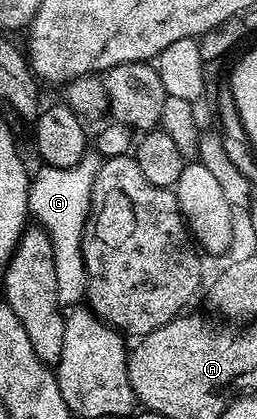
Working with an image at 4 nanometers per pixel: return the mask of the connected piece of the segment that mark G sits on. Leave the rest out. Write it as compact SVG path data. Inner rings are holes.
M86 153L85 157L79 160L71 168L55 168L54 166L42 165L39 173L29 184L29 213L32 221L40 229L47 232L51 240L51 248L55 256L55 284L57 285L57 295L62 307L72 308L86 297L89 284L89 275L85 272L85 261L81 255L81 241L85 238L85 228L90 221L91 215L91 192L93 191L93 181L99 172L102 159L96 153Z

